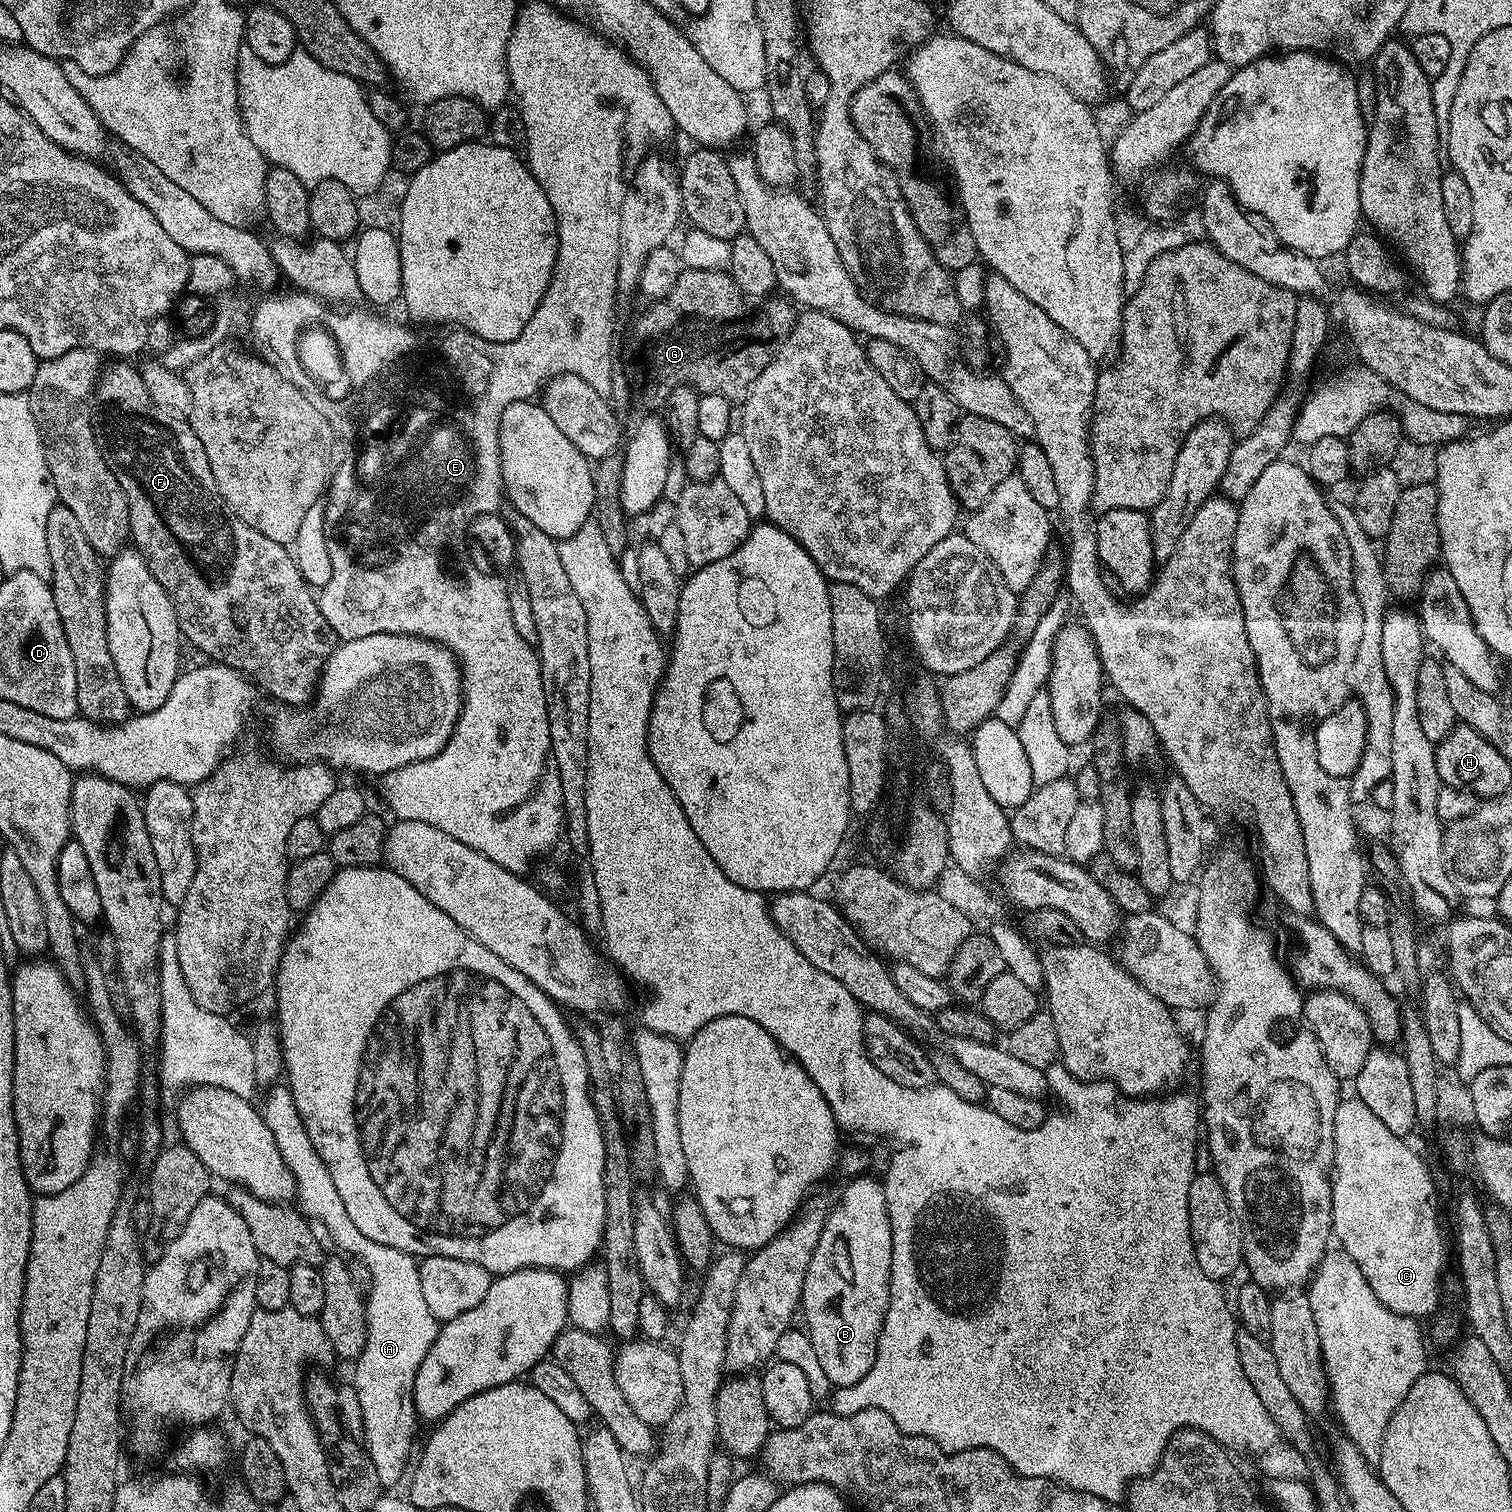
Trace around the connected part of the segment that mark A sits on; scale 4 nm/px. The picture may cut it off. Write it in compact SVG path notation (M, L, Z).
M274 1083L266 1093L268 1097L262 1103L262 1115L270 1134L274 1134L274 1143L278 1146L278 1154L282 1154L282 1162L286 1162L290 1174L294 1174L295 1203L299 1211L309 1221L321 1220L329 1238L341 1248L337 1249L349 1257L361 1259L370 1270L372 1288L366 1293L364 1305L368 1333L366 1346L354 1364L354 1383L358 1406L362 1406L362 1443L370 1454L370 1462L374 1462L374 1470L378 1470L381 1489L392 1490L403 1476L405 1479L414 1456L412 1443L416 1440L418 1425L414 1378L418 1366L422 1366L422 1358L426 1358L426 1350L434 1346L441 1321L436 1320L434 1314L430 1314L430 1306L426 1306L417 1257L382 1246L382 1242L370 1242L370 1238L366 1238L366 1234L350 1222L350 1214L346 1214L346 1206L342 1206L342 1198L334 1187L334 1178L330 1178L326 1162L318 1158L318 1150L314 1150L314 1142L310 1142L310 1134L306 1134L304 1120L298 1114L298 1106L294 1106L294 1094L287 1083Z

